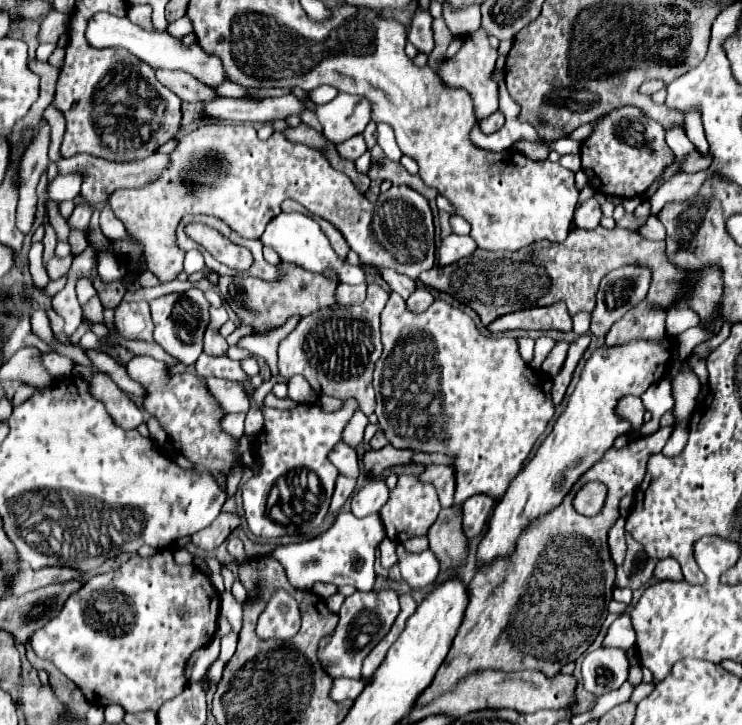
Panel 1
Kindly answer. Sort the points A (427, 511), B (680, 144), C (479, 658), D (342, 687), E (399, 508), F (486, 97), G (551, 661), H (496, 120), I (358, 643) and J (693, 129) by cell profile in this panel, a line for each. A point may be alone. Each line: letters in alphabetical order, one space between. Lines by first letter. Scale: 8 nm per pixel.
A E
B
C G
D
F
H
I
J

